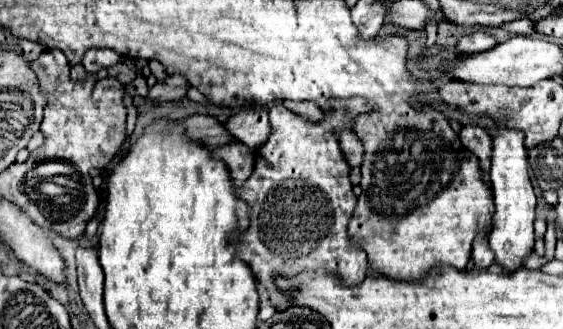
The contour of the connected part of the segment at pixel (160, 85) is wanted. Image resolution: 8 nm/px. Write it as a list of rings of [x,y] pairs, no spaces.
[[[173,74],[167,76],[165,82],[157,82],[151,90],[147,100],[155,100],[155,102],[165,102],[165,100],[179,100],[187,94],[187,90],[191,88],[189,80],[183,74]]]

